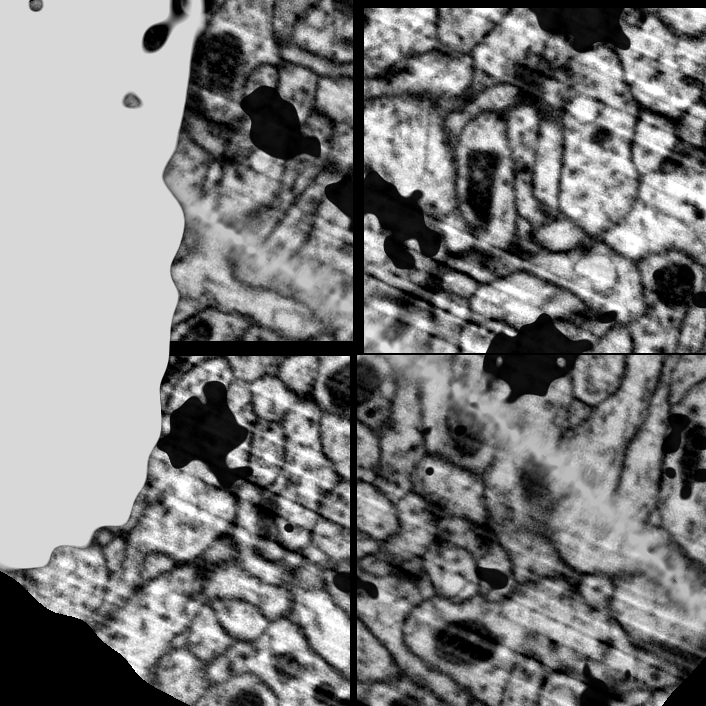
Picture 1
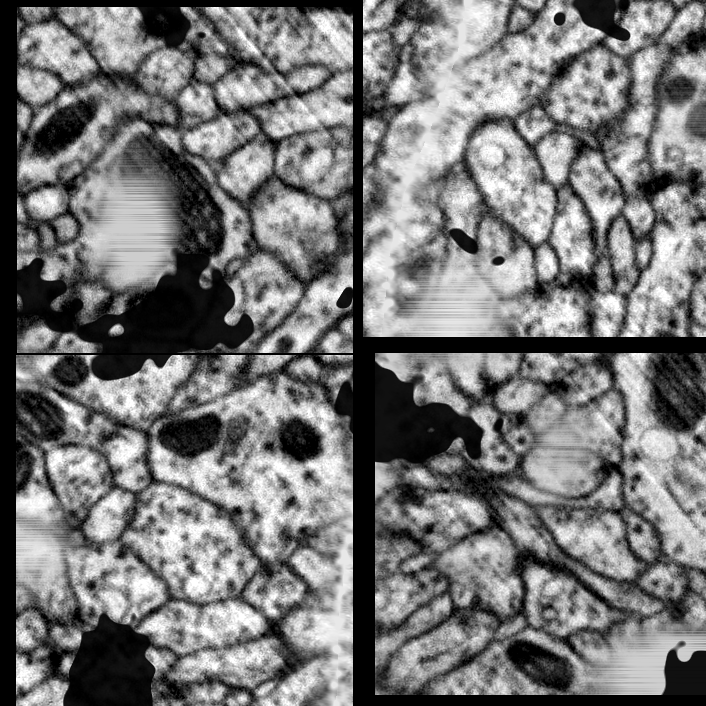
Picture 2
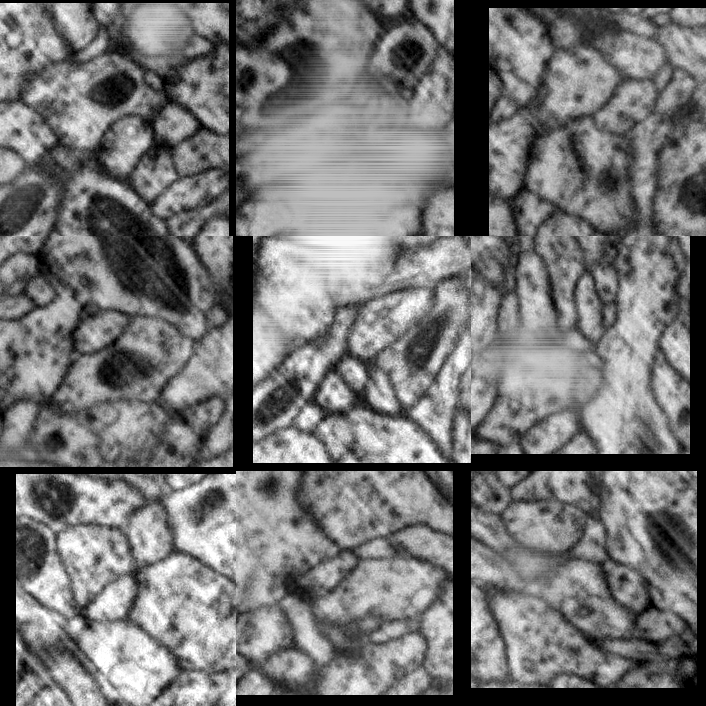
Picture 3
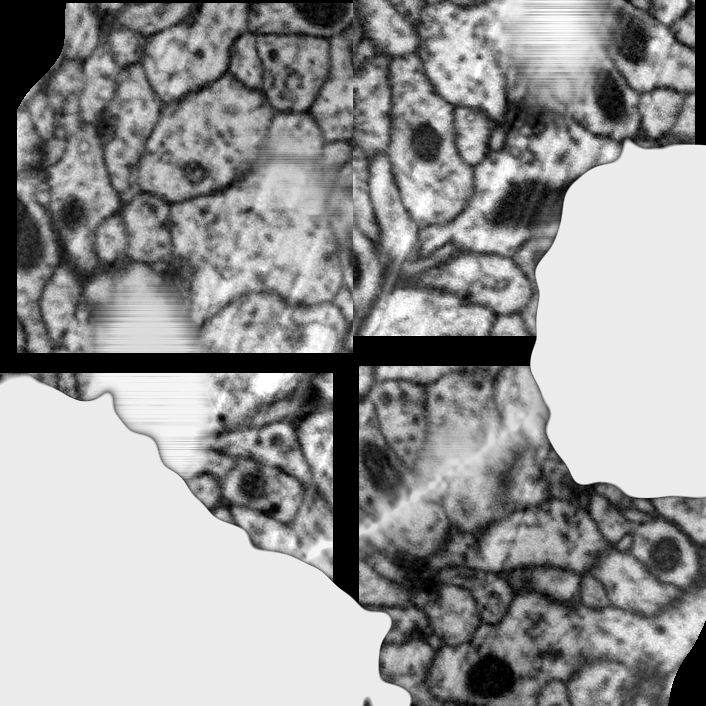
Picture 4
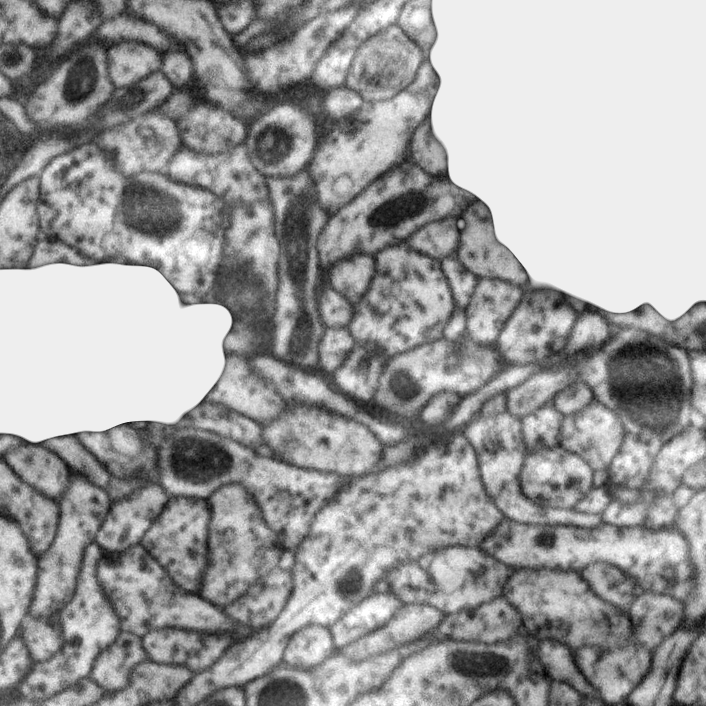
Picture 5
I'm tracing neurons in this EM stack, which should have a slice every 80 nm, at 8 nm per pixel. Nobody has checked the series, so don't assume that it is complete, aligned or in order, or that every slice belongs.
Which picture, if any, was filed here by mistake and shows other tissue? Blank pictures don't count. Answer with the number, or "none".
none

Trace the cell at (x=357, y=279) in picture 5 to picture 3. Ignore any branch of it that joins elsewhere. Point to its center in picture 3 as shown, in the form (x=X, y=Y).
(x=380, y=394)

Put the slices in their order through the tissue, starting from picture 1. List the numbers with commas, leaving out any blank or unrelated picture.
1, 4, 3, 2, 5

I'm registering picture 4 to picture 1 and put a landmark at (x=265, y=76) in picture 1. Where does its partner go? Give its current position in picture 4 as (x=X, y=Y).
(x=119, y=227)

